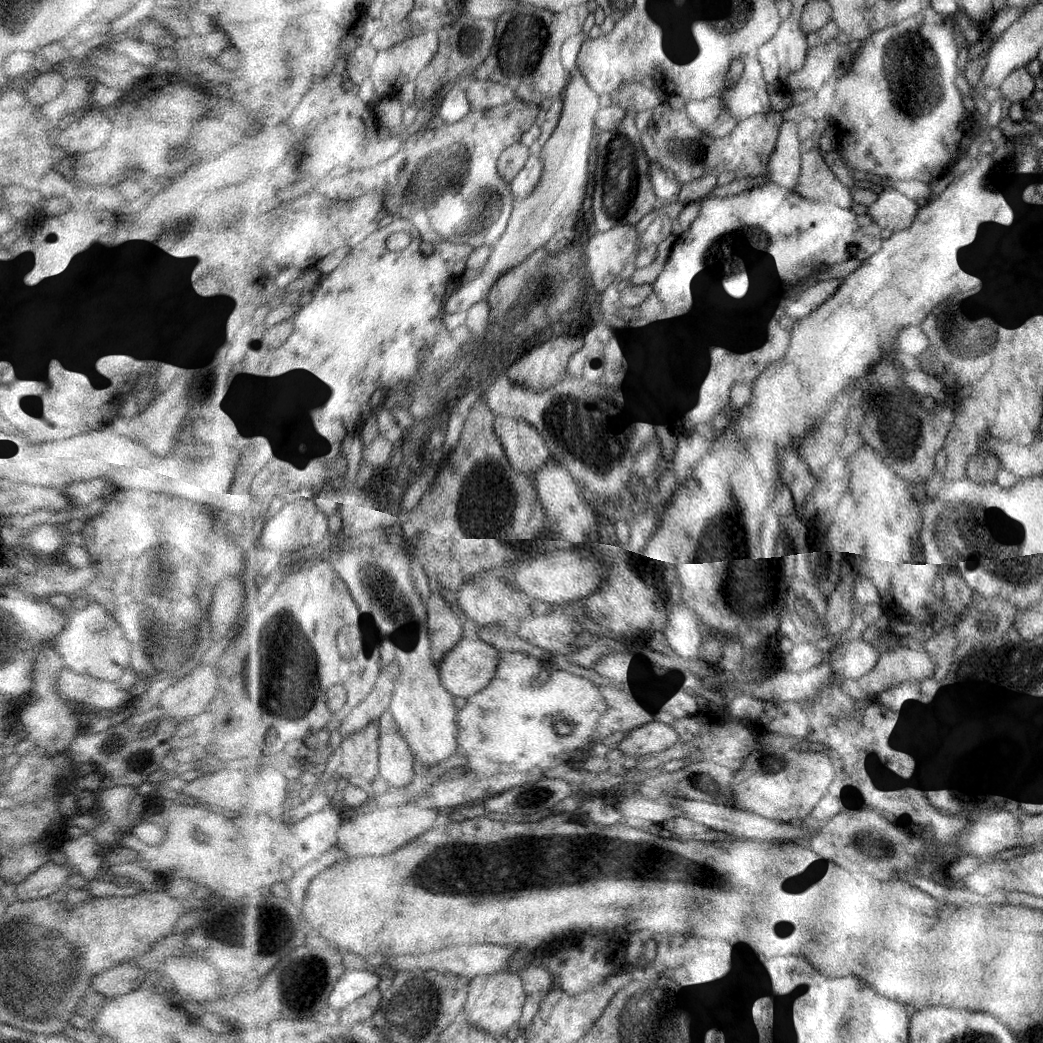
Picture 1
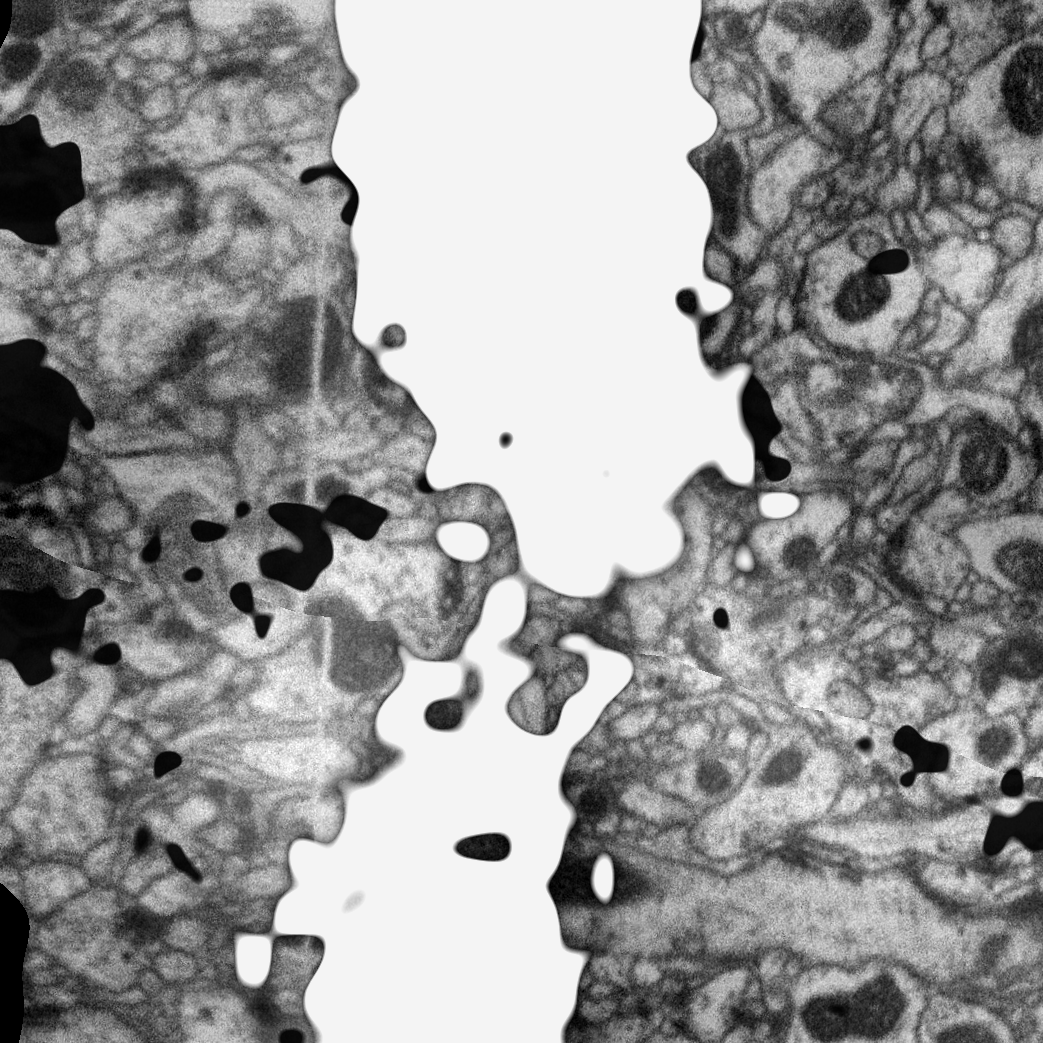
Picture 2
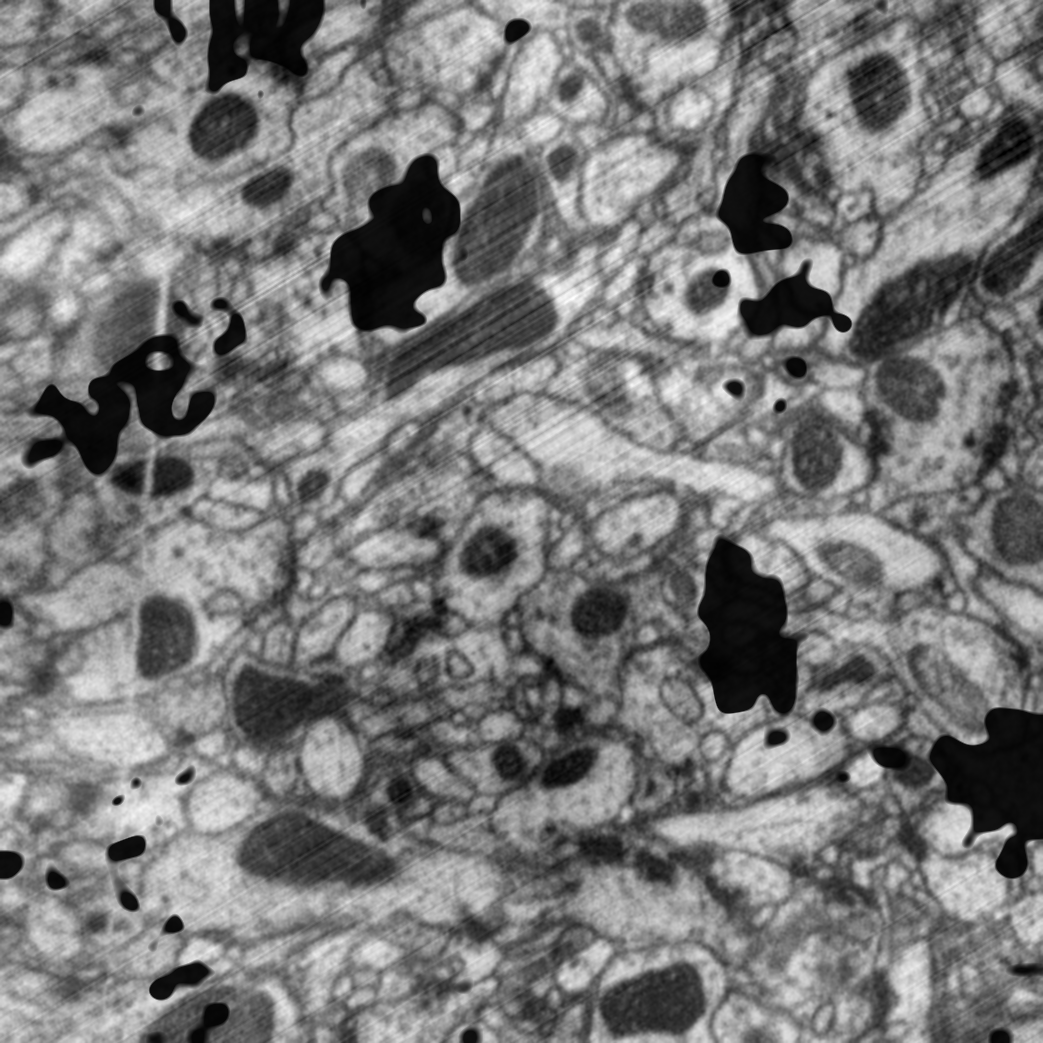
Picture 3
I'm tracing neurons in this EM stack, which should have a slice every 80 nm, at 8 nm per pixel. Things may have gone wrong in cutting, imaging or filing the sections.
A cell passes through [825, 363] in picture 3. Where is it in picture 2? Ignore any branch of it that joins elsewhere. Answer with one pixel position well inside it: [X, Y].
[1010, 382]

